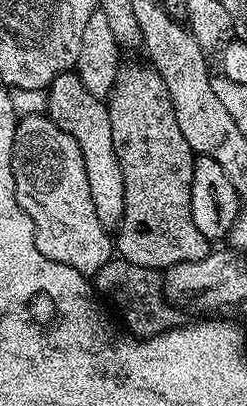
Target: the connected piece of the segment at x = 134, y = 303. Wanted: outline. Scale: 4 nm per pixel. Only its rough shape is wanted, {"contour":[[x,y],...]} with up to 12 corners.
{"contour":[[112,258],[92,283],[139,338],[183,323],[157,268]]}

